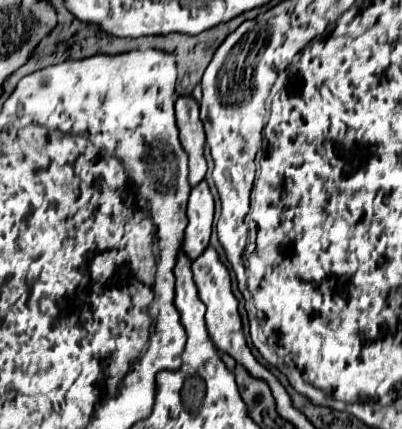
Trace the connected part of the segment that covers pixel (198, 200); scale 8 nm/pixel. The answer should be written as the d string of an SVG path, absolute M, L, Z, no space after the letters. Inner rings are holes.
M207 181L195 185L189 195L189 205L187 205L187 231L183 239L183 251L195 259L197 255L203 253L203 247L209 245L211 237L211 227L213 227L213 195L209 191Z

